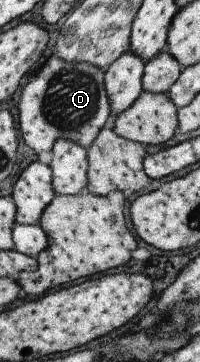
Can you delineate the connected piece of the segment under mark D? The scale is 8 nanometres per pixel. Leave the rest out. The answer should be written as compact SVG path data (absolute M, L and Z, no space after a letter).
M52 57L44 63L40 71L29 78L28 83L22 89L22 97L18 103L20 107L18 125L20 125L19 133L22 139L34 153L50 151L54 142L60 138L76 142L86 149L90 147L112 114L105 90L104 74L104 69L86 62L67 62L60 57Z

